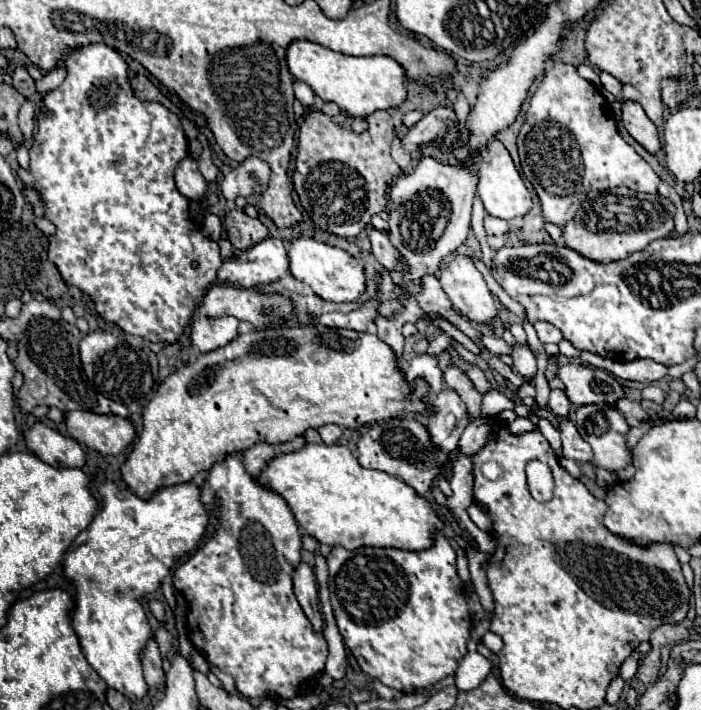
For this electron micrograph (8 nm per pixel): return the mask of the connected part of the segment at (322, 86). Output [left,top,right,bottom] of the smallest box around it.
[287,40,407,118]

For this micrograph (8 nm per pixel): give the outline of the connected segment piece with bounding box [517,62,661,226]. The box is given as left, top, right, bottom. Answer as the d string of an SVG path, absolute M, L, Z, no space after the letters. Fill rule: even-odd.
M555 62L543 74L537 90L531 94L529 110L517 136L517 148L523 174L533 184L539 196L543 220L557 226L563 226L575 216L589 190L609 190L617 186L627 186L633 192L655 194L661 182L659 176L651 170L651 166L619 136L611 104L595 90L593 84L589 84L577 74L575 66L563 62Z

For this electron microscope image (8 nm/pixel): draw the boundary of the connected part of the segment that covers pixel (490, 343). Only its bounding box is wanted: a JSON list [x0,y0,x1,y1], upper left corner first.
[481,334,511,354]

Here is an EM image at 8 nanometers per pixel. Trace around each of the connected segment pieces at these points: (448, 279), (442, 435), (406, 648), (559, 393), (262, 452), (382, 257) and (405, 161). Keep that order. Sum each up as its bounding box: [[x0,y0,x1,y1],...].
[[439,254,497,326],[425,390,471,452],[327,534,473,694],[549,390,569,418],[243,444,275,476],[367,226,405,268],[391,138,411,172]]

